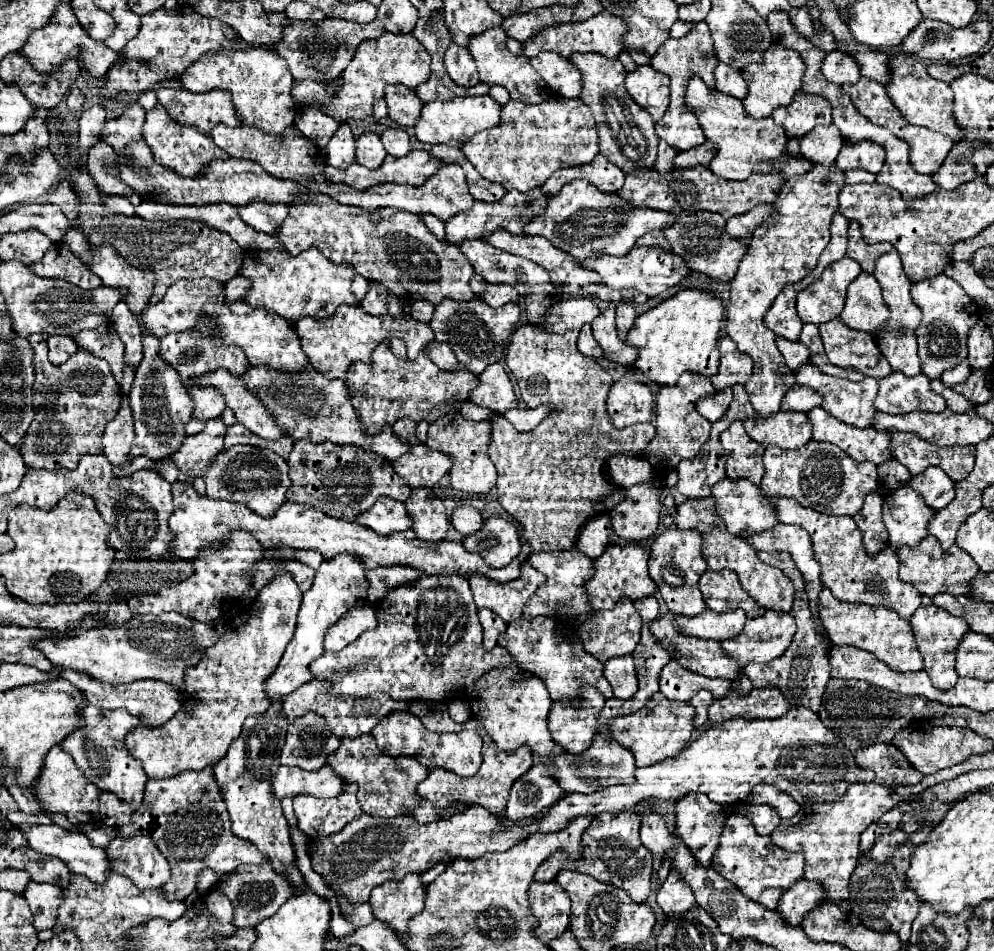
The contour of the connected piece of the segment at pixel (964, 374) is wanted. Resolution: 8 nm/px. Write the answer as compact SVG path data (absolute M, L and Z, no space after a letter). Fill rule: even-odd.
M964 360L960 366L954 366L954 368L946 370L940 380L942 380L942 384L944 384L946 388L952 388L952 386L956 386L956 384L966 382L968 376L970 376L970 372L972 372L972 368L970 368L968 360Z

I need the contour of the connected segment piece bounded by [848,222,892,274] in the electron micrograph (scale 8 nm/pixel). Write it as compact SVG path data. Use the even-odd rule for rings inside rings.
M850 222L850 228L848 228L848 256L862 266L862 272L872 274L876 258L880 258L888 250L892 250L892 246L888 246L888 244L868 246L860 238L860 226L856 226L856 222Z

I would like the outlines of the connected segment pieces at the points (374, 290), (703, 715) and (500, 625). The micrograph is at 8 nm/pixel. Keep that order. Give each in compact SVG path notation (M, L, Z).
M370 286L360 306L368 314L388 314L388 290L384 286Z
M700 690L694 697L688 702L694 707L696 716L693 721L695 729L702 728L706 725L708 720L708 708L712 704L714 698L707 690Z
M482 608L478 610L478 616L480 616L480 624L482 624L482 630L484 630L484 650L492 650L496 646L496 640L498 636L506 630L506 622L502 618L498 618L492 610L488 608Z

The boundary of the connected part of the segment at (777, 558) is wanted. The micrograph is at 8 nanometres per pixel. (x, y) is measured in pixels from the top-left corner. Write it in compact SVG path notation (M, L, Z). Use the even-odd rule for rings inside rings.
M758 552L758 558L768 566L778 566L792 580L796 594L794 594L794 604L792 604L790 614L794 616L798 630L792 640L792 646L788 646L788 650L780 658L768 662L768 664L750 662L744 668L744 674L752 680L754 688L768 688L768 686L778 688L784 694L784 698L790 702L790 708L810 708L812 712L818 712L822 694L824 694L824 686L830 680L830 670L828 670L828 644L830 642L826 638L820 638L824 634L818 630L818 626L812 618L810 606L808 606L810 600L808 600L808 594L804 592L806 582L804 582L802 572L796 568L792 556L788 552Z

